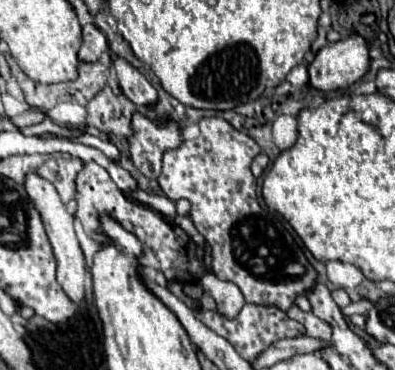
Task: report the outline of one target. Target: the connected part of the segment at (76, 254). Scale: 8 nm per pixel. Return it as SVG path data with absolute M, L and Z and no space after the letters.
M27 173L27 177L25 177L25 189L27 189L27 195L31 197L35 209L39 211L39 215L41 215L41 219L45 223L45 231L49 235L49 241L53 245L53 251L55 251L55 257L57 257L57 281L61 283L63 291L75 303L79 303L85 297L85 261L83 261L83 253L81 253L79 241L75 237L73 217L65 209L63 201L59 199L59 193L53 187L53 183L47 181L45 177L41 177L37 173Z

